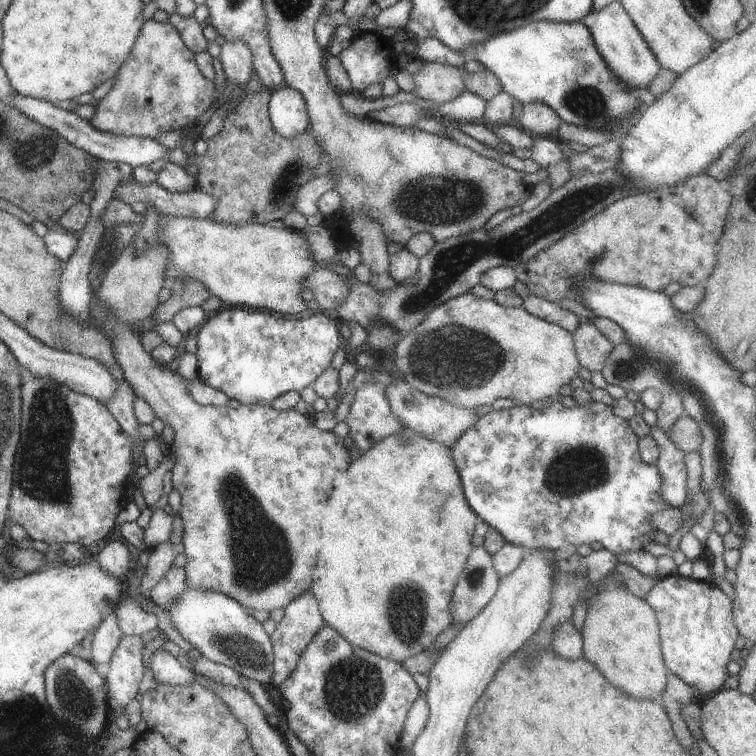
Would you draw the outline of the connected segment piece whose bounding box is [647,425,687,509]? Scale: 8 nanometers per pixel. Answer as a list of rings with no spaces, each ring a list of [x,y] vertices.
[[[656,425],[650,427],[647,435],[655,440],[659,450],[655,464],[661,476],[661,500],[670,507],[680,509],[686,494],[687,470],[683,461],[684,454],[675,448],[665,431]]]

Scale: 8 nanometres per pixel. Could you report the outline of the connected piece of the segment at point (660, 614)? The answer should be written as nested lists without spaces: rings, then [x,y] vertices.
[[[677,574],[659,578],[644,600],[655,614],[667,673],[687,682],[701,696],[719,690],[729,676],[727,666],[739,636],[733,624],[731,600],[710,581],[695,581]]]

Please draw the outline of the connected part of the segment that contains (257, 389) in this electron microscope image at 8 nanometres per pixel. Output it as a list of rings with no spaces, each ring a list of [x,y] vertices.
[[[222,306],[207,315],[205,322],[195,330],[197,377],[207,387],[223,392],[229,399],[247,405],[271,402],[289,391],[299,393],[311,385],[317,376],[329,367],[335,350],[342,344],[332,316],[316,310],[307,318],[283,318],[257,310],[242,310],[241,307]]]

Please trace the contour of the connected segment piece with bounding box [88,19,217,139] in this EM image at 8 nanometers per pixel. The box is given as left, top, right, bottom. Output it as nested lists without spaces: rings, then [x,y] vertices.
[[[144,21],[132,51],[114,75],[111,90],[101,100],[94,102],[95,114],[89,118],[89,124],[101,132],[147,139],[155,138],[161,132],[181,130],[193,118],[197,118],[201,112],[212,106],[217,96],[214,94],[214,83],[199,72],[193,56],[183,44],[175,26],[171,26],[167,21]]]

